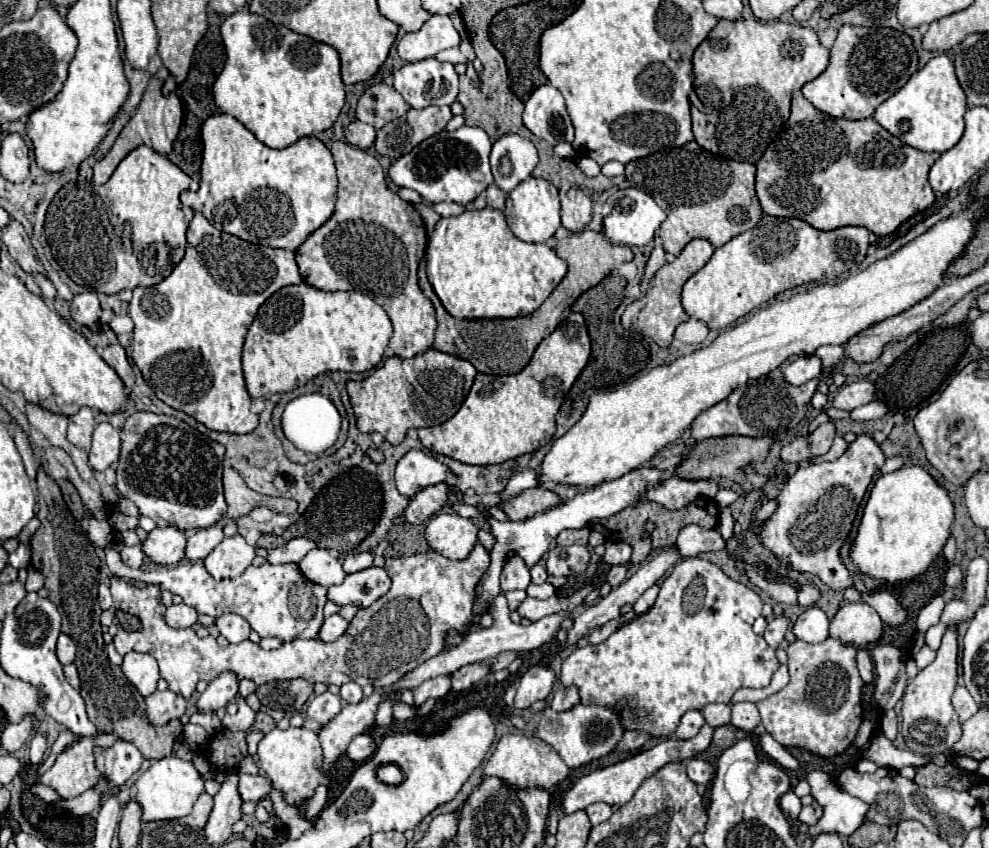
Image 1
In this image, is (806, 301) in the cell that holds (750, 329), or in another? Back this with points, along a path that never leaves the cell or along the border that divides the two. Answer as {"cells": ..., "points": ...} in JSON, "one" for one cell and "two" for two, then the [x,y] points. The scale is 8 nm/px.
{"cells":"one","points":[[783,328]]}

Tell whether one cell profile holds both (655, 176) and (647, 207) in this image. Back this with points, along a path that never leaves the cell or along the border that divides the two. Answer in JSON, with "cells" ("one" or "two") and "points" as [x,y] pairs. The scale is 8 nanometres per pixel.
{"cells":"two","points":[[629,187],[635,187],[639,190],[643,189],[653,197],[653,200],[667,214],[667,218],[665,218],[665,221],[657,231],[657,238]]}

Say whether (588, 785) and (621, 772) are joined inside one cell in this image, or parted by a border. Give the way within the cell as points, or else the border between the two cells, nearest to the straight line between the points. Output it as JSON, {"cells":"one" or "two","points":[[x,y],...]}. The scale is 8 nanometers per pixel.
{"cells":"one","points":[[605,774]]}

